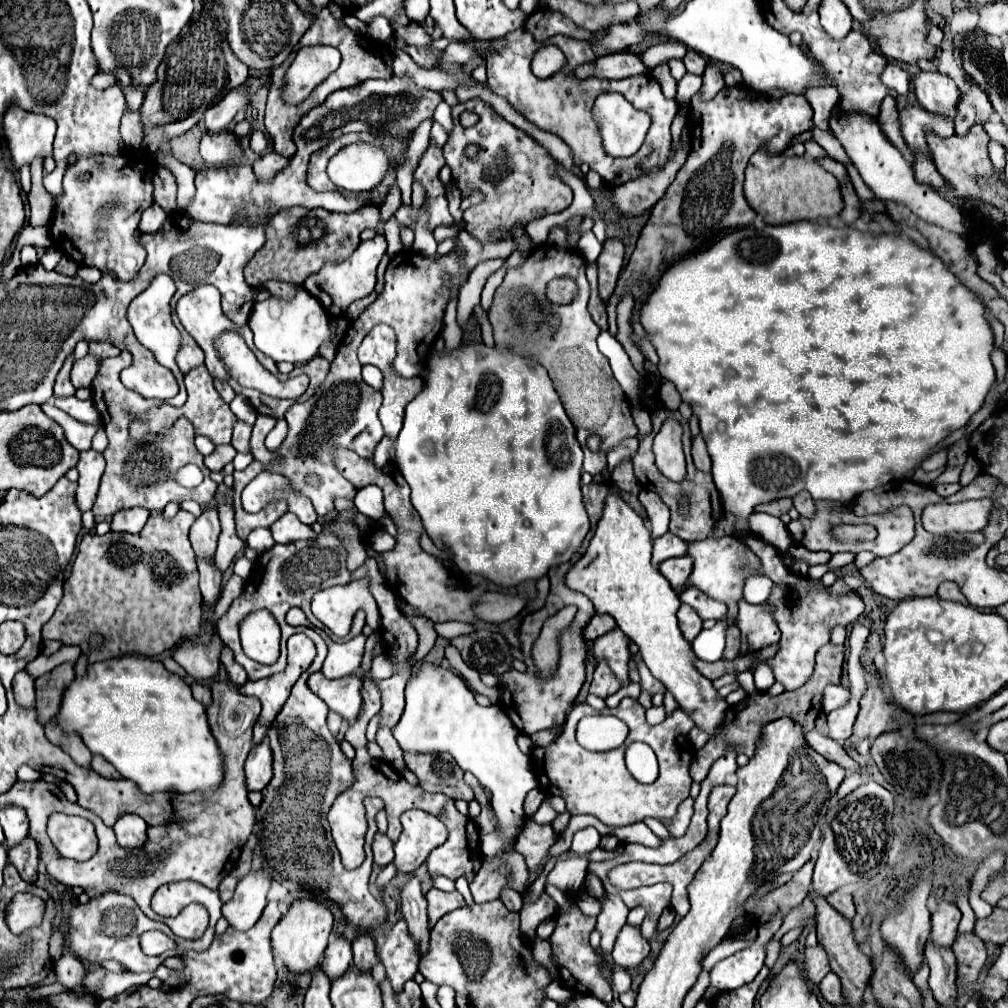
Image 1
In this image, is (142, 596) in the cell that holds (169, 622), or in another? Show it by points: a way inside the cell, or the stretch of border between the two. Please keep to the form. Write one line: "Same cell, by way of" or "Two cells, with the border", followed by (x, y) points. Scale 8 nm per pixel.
Same cell, by way of (169, 614)

